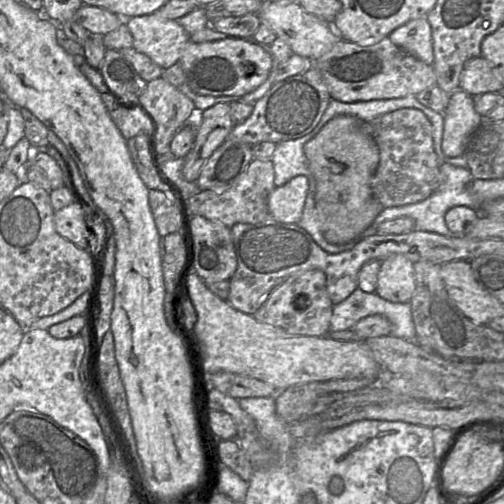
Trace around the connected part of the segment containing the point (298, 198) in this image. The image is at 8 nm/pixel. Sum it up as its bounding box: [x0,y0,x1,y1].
[268,176,308,223]

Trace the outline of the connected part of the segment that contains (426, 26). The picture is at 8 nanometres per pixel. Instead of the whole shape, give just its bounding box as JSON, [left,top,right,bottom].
[388,18,434,64]

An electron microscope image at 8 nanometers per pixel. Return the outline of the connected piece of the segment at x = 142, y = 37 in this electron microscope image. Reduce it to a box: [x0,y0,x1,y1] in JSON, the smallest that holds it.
[122,12,190,69]

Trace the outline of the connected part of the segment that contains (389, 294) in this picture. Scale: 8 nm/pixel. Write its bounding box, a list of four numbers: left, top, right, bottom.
[376,254,415,303]

